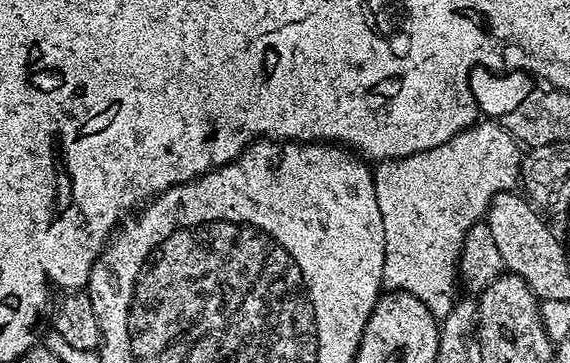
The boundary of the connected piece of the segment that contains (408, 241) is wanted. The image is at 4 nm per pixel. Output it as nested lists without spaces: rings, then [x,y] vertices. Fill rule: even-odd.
[[[478,120],[469,129],[456,133],[450,141],[406,157],[380,162],[373,169],[375,195],[379,199],[379,215],[383,215],[385,240],[384,284],[390,290],[418,297],[438,319],[453,310],[453,284],[459,281],[458,262],[464,237],[472,225],[489,211],[496,193],[510,192],[521,175],[522,146],[496,120]]]

